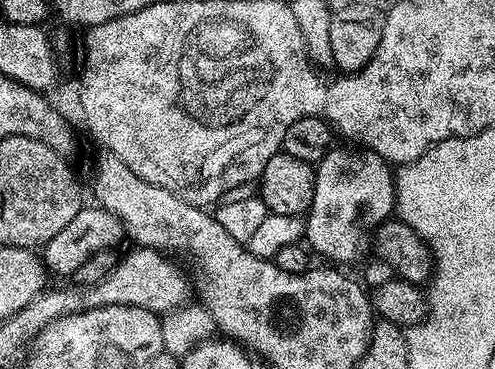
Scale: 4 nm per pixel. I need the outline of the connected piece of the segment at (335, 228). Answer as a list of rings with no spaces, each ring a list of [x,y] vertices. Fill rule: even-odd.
[[[333,147],[315,166],[316,182],[314,183],[314,199],[308,208],[304,223],[304,237],[309,250],[317,257],[325,257],[325,262],[335,263],[340,267],[348,267],[351,261],[356,261],[364,252],[371,250],[374,237],[368,233],[368,221],[364,217],[372,217],[377,213],[380,219],[393,216],[396,207],[396,179],[394,169],[387,161],[383,161],[377,153],[361,151],[356,147]]]

